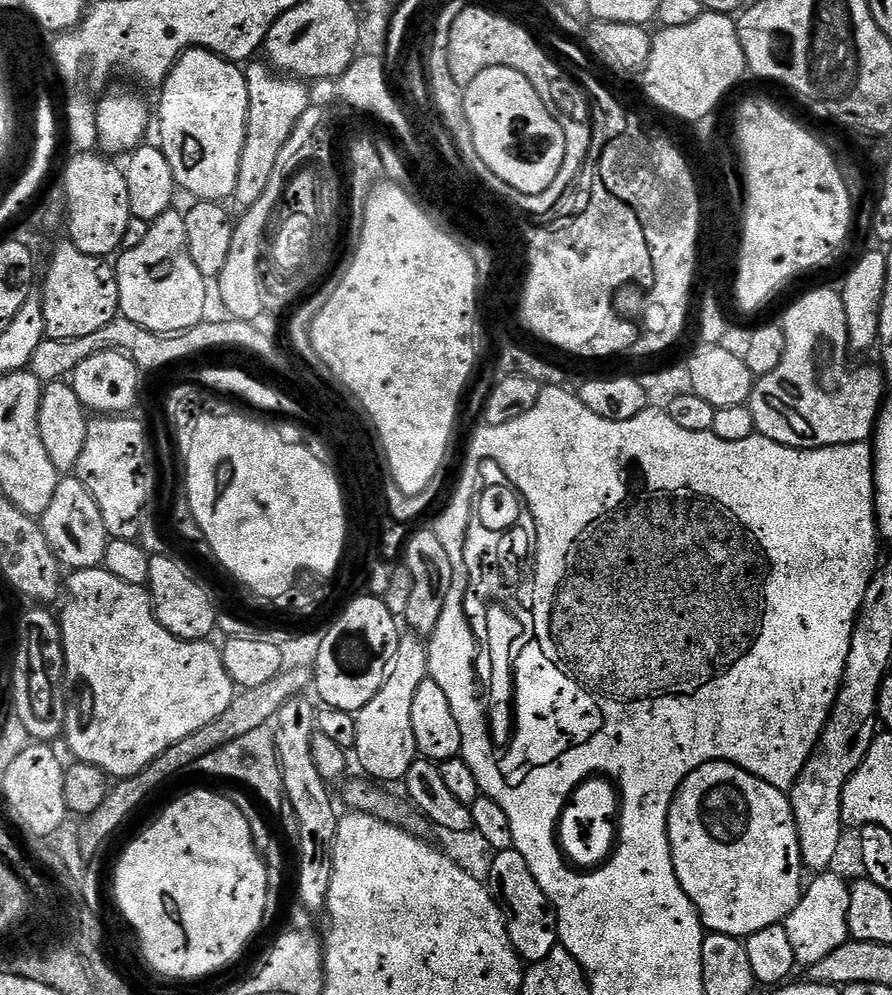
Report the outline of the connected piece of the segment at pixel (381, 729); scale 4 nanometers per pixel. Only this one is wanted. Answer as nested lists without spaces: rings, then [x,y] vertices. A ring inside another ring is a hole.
[[[404,634],[401,635],[400,641],[398,642],[398,650],[394,654],[394,658],[390,662],[388,667],[388,677],[382,682],[382,686],[378,690],[378,694],[374,694],[374,698],[370,698],[370,702],[366,702],[366,706],[362,706],[362,710],[355,713],[356,718],[356,746],[354,749],[354,760],[360,763],[360,768],[365,777],[371,778],[376,782],[384,782],[380,780],[396,780],[396,782],[403,781],[404,776],[410,770],[410,766],[418,758],[418,753],[416,750],[416,743],[414,742],[414,725],[410,722],[410,710],[414,703],[414,694],[418,691],[418,686],[422,686],[422,682],[429,679],[428,675],[428,646],[427,643],[421,637],[415,634]]]

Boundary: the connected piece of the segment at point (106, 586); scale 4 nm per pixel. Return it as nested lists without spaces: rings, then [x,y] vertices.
[[[104,567],[78,568],[71,573],[72,576],[66,580],[66,596],[68,601],[64,604],[64,613],[59,613],[58,623],[60,626],[60,643],[64,645],[64,678],[66,681],[66,703],[68,705],[68,719],[64,725],[64,736],[68,740],[68,748],[73,752],[75,759],[82,764],[98,766],[102,771],[117,781],[130,778],[138,774],[154,758],[158,758],[174,742],[182,742],[182,738],[190,738],[194,730],[202,730],[202,726],[214,722],[230,706],[230,702],[238,695],[238,689],[232,683],[230,674],[226,674],[224,665],[224,653],[219,647],[216,648],[208,640],[180,640],[170,630],[166,630],[158,622],[158,618],[152,609],[152,596],[143,584],[131,584],[122,582],[122,578],[114,578]]]

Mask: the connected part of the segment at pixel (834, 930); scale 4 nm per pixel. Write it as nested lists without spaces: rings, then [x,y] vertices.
[[[820,874],[816,880],[803,889],[800,904],[783,922],[785,930],[790,934],[790,946],[794,946],[794,958],[797,965],[807,966],[814,962],[822,962],[826,954],[838,950],[850,938],[848,935],[848,915],[850,914],[850,898],[852,890],[849,881],[833,874]]]

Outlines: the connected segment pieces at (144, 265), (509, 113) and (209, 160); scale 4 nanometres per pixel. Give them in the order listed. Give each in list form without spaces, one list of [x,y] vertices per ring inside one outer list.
[[[178,210],[163,212],[157,220],[148,225],[146,238],[142,238],[139,246],[124,248],[119,253],[114,267],[118,278],[118,302],[120,316],[128,324],[136,324],[160,336],[171,336],[177,332],[185,332],[198,326],[205,319],[204,311],[208,308],[209,281],[198,274],[198,266],[194,266],[194,258],[190,258],[190,246],[186,242],[186,222],[184,212]]]
[[[491,68],[466,85],[464,105],[479,158],[515,191],[541,195],[562,166],[566,134],[538,90],[518,70]]]
[[[188,48],[182,53],[173,64],[170,74],[164,79],[162,87],[159,89],[160,95],[160,140],[158,147],[166,154],[166,162],[170,162],[170,170],[174,174],[177,185],[184,188],[190,195],[196,196],[197,201],[214,200],[224,202],[236,195],[236,183],[238,182],[238,166],[242,162],[242,154],[246,146],[246,134],[248,133],[248,91],[246,90],[246,78],[244,68],[239,63],[225,60],[216,52],[208,52],[205,48]]]

